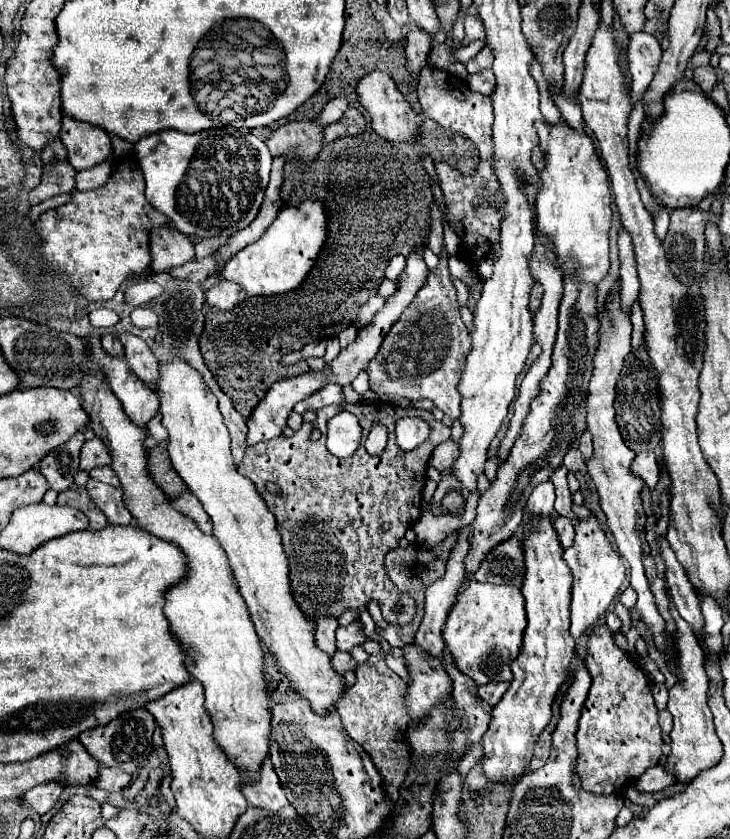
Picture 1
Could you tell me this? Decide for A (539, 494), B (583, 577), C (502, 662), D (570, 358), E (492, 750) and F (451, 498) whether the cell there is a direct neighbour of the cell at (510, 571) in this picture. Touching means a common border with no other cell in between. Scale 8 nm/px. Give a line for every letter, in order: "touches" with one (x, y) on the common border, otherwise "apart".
A: apart
B: apart
C: touches (495, 583)
D: touches (490, 552)
E: touches (524, 561)
F: apart

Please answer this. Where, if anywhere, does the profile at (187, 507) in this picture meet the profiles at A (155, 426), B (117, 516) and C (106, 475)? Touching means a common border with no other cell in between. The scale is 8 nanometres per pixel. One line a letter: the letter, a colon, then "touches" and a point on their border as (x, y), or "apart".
A: apart
B: apart
C: apart

